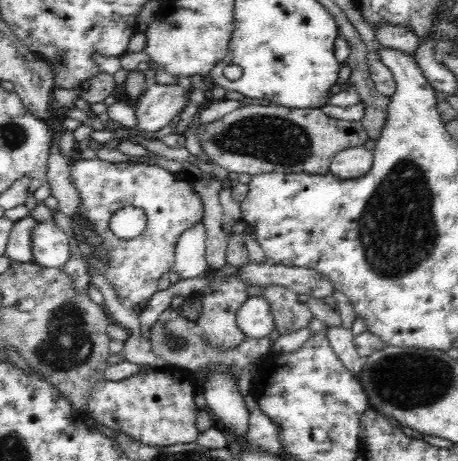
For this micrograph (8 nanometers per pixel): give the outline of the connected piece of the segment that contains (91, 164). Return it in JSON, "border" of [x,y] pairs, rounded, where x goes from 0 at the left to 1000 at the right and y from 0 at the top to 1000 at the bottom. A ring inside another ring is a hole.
{"border":[[[175,343],[157,358],[153,390],[179,425],[179,473],[192,477],[190,484],[205,495],[236,542],[234,568],[223,573],[214,560],[197,555],[199,542],[186,527],[177,497],[164,492],[166,518],[155,518],[157,553],[138,586],[159,605],[170,631],[188,631],[188,618],[199,614],[188,586],[188,570],[194,570],[231,603],[266,653],[290,668],[306,668],[345,629],[349,601],[376,584],[393,510],[443,482],[445,440],[424,410],[428,384],[410,382],[400,369],[376,375],[323,354],[301,345],[249,354],[214,343]],[[286,445],[317,449],[321,492],[295,518],[266,521],[245,503],[240,479],[253,458]]]}

